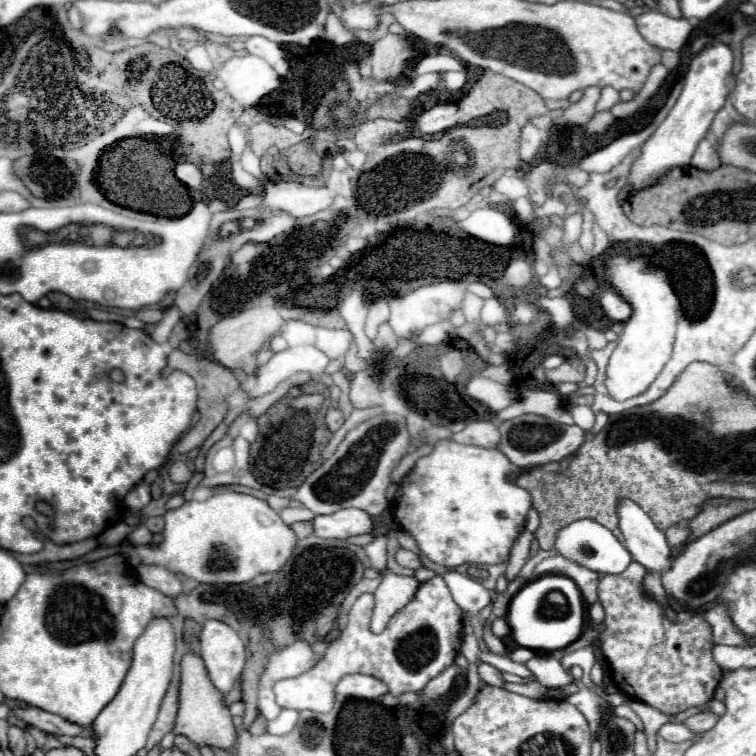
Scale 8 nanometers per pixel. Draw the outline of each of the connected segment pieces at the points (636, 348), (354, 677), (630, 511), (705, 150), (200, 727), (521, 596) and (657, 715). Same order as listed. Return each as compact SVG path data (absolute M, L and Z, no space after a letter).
M613 256L607 268L607 276L609 282L617 288L617 292L627 302L631 302L633 314L623 324L623 334L619 336L617 348L615 342L611 342L606 348L599 350L599 354L595 354L599 356L599 362L597 360L593 362L597 364L599 372L593 388L601 394L609 392L609 396L623 402L643 394L653 384L653 380L659 376L659 372L663 370L671 356L673 340L677 338L677 334L691 334L691 322L684 316L667 274L659 268L653 268L647 258Z
M349 674L343 680L339 680L339 684L335 686L337 694L343 696L355 696L355 698L379 698L383 694L389 692L389 688L377 680L375 676L369 674Z
M621 500L617 508L619 528L625 536L625 548L635 562L649 572L661 572L671 568L673 552L665 534L653 524L653 520L631 500Z
M703 140L691 160L691 166L693 168L699 168L699 170L705 170L705 172L711 172L711 170L717 170L721 166L721 160L719 160L719 154L715 150L715 146L709 142L709 140Z
M187 652L181 660L179 710L177 710L173 734L187 734L187 738L197 746L207 744L207 746L231 748L235 742L235 726L231 722L229 708L223 700L223 694L211 684L211 678L207 676L207 668L199 652Z
M547 574L527 582L511 600L507 622L511 624L511 634L515 642L529 650L545 650L555 652L571 642L575 642L583 634L583 600L575 582L567 576Z
M631 700L629 706L631 706L631 708L637 712L637 716L643 720L645 732L647 732L647 742L649 742L649 746L651 746L651 750L653 750L653 748L655 748L657 730L659 730L663 724L671 722L671 716L669 716L669 714L663 714L663 712L655 710L655 708L651 708L649 704L643 704L643 702L639 702L639 700Z

